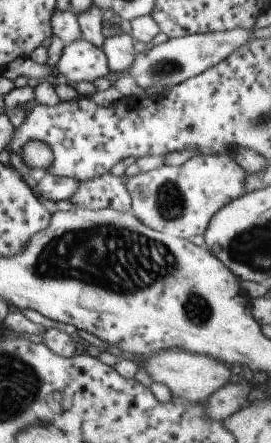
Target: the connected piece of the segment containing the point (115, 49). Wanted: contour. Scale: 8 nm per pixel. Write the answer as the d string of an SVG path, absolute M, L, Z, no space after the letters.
M114 23L106 26L101 49L106 55L107 65L112 72L125 71L133 61L133 38L126 32L115 27Z

